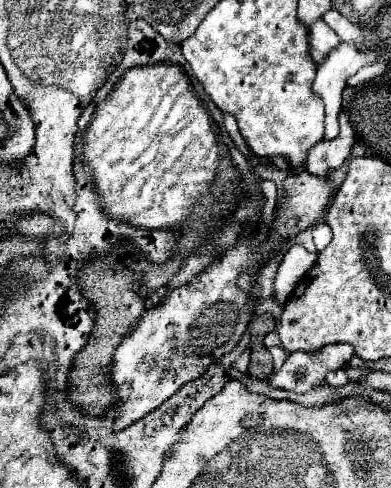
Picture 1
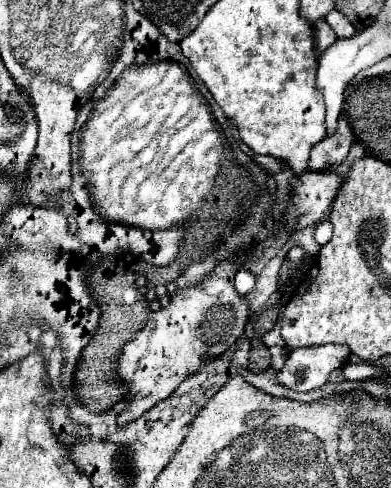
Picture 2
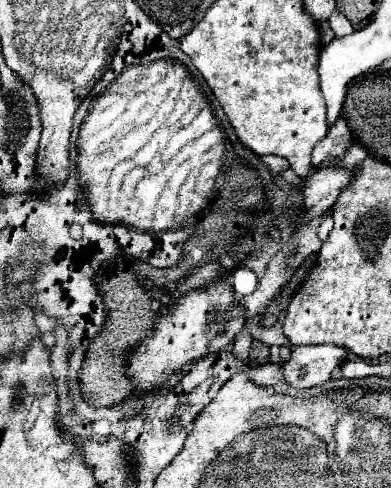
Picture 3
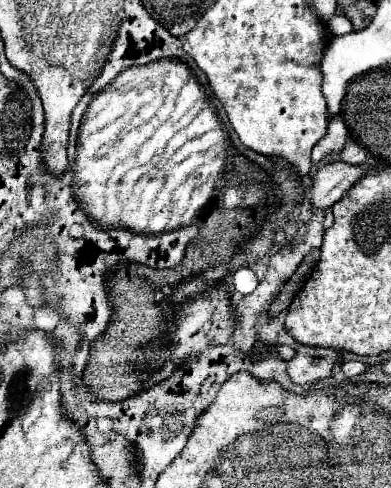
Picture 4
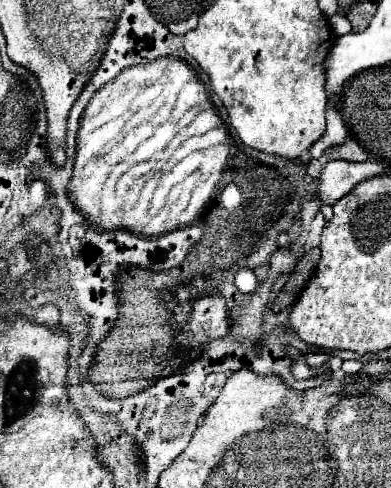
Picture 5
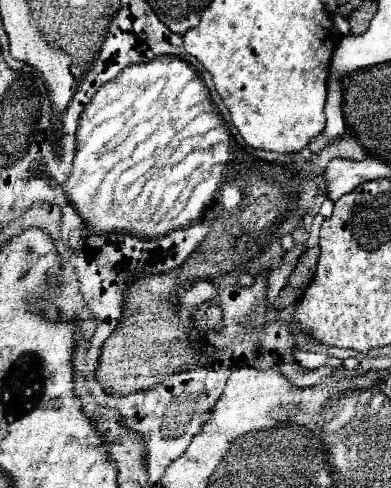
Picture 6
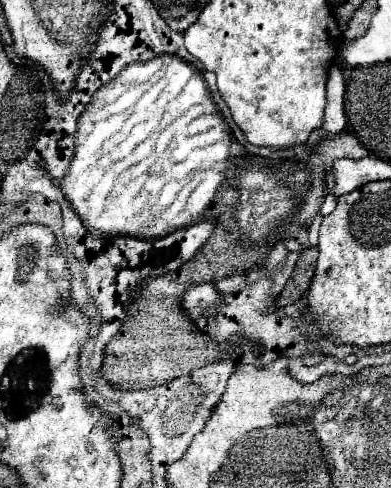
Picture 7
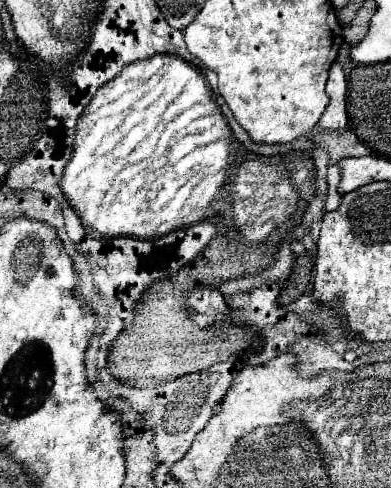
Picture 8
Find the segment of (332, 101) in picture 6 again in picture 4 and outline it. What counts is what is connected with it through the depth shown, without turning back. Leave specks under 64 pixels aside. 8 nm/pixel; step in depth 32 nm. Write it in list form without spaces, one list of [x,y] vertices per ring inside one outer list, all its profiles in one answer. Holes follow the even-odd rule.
[[[340,116],[328,118],[328,132],[326,136],[312,148],[312,162],[320,162],[330,152],[340,152],[348,140],[348,130]]]

